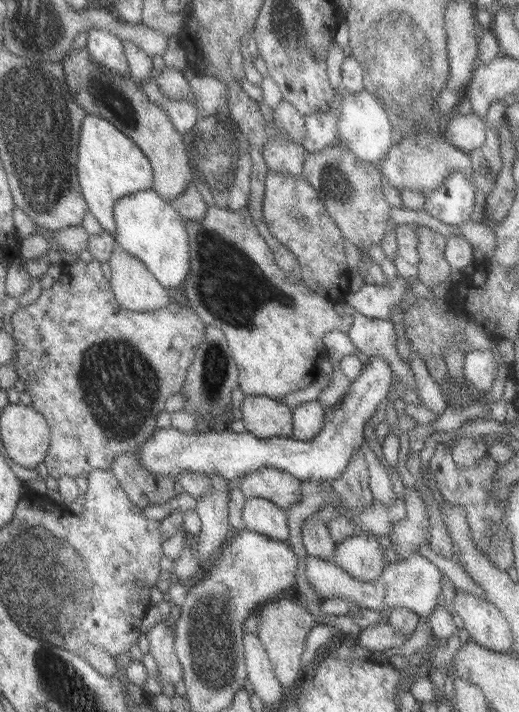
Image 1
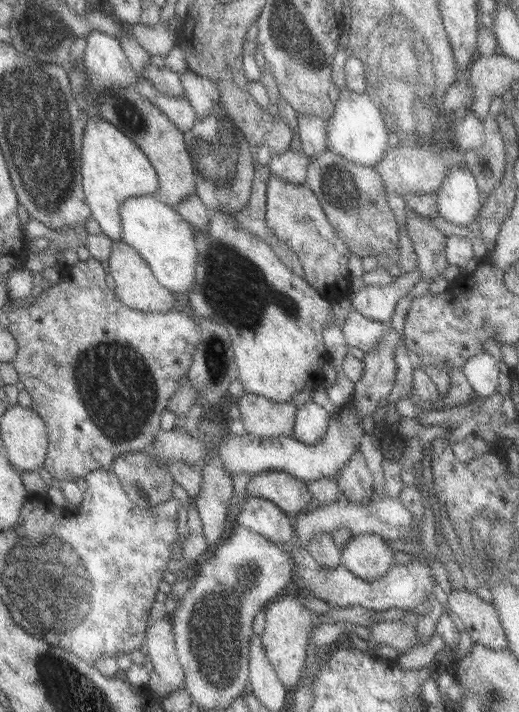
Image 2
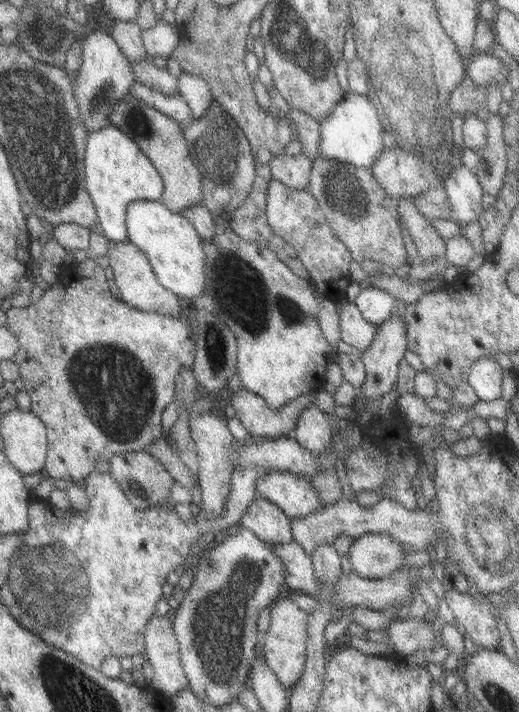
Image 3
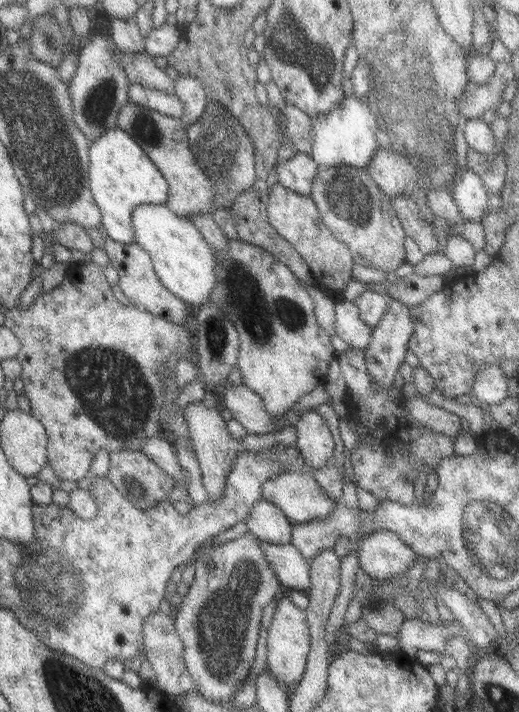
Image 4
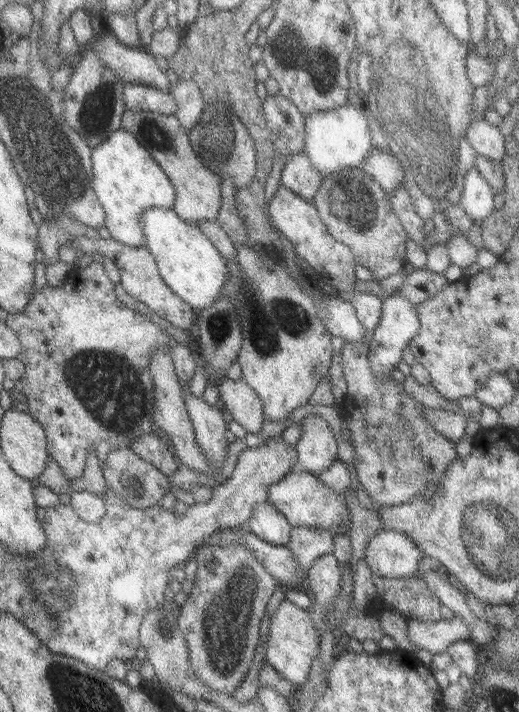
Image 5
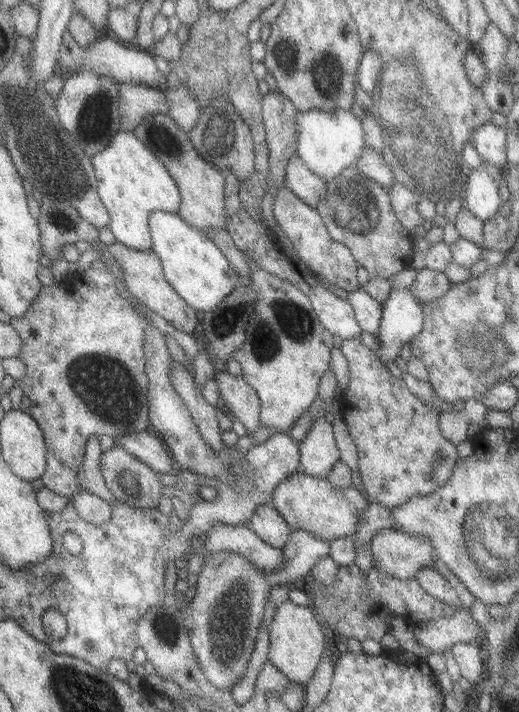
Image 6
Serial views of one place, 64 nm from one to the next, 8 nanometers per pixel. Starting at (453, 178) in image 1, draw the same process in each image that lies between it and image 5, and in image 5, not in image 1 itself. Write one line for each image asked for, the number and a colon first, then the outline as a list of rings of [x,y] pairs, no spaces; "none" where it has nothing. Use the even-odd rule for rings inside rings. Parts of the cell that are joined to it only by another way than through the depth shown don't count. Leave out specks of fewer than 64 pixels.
2: [[[449,168],[437,194],[437,218],[455,226],[469,226],[481,210],[479,186],[471,168]]]
3: [[[463,164],[457,166],[443,182],[447,200],[451,206],[451,220],[459,226],[477,222],[483,212],[483,190],[475,172],[469,172]]]
4: [[[465,170],[459,178],[455,176],[449,194],[453,196],[453,204],[459,208],[465,222],[481,222],[481,216],[489,212],[491,196],[487,194],[483,180],[471,170]]]
5: [[[473,166],[465,174],[465,184],[463,184],[463,194],[459,198],[459,206],[465,210],[469,218],[481,224],[483,218],[495,212],[493,196],[495,196],[495,190],[489,186],[489,182],[483,176],[479,176],[477,168]]]

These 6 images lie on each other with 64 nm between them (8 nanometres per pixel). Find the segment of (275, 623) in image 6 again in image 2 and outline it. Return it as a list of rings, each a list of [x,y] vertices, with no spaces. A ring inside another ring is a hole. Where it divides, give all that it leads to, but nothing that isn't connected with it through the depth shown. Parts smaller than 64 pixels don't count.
[[[281,596],[273,600],[269,606],[265,606],[265,630],[259,634],[261,646],[265,650],[265,656],[273,670],[277,672],[279,682],[291,692],[301,680],[303,680],[303,668],[305,668],[305,656],[307,656],[307,644],[313,630],[313,624],[321,620],[321,616],[315,616],[309,612],[297,596]]]

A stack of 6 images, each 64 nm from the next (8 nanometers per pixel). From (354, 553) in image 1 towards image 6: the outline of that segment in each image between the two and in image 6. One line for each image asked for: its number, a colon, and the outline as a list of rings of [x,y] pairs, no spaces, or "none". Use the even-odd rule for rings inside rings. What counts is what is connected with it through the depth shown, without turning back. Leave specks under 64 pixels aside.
2: [[[355,536],[341,550],[341,566],[345,566],[357,578],[373,582],[385,576],[391,566],[395,566],[393,550],[381,536]]]
3: [[[363,534],[353,540],[353,544],[345,556],[349,558],[353,574],[367,578],[367,580],[381,580],[381,578],[391,576],[393,572],[403,568],[401,562],[403,562],[405,554],[399,548],[399,542],[395,542],[389,534]]]
4: [[[391,532],[367,534],[357,546],[359,568],[371,576],[373,582],[405,576],[417,558],[417,554]]]
5: [[[377,530],[365,546],[365,564],[373,576],[381,578],[411,578],[425,554],[411,538],[393,530]]]
6: [[[379,530],[371,542],[373,568],[393,578],[413,578],[419,570],[429,568],[435,560],[433,546],[427,538],[419,538],[401,530]]]

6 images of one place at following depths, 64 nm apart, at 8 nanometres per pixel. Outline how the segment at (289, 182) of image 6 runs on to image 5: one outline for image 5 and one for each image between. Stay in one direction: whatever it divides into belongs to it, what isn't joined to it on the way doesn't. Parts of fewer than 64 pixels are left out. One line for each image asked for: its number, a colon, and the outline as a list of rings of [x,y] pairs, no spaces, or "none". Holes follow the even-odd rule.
5: [[[293,154],[285,160],[281,170],[281,186],[303,198],[305,202],[313,204],[313,196],[321,186],[323,176],[313,168],[313,164],[303,154]]]

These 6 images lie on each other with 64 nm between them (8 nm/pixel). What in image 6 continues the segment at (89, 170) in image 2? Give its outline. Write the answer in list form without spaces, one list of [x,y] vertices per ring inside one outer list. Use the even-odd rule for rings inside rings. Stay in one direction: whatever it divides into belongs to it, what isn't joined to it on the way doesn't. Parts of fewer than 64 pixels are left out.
[[[133,132],[113,134],[107,148],[91,156],[91,164],[97,178],[97,196],[109,214],[109,232],[115,236],[117,244],[131,250],[151,252],[149,216],[153,212],[173,212],[181,208],[181,194],[171,178],[167,166],[147,150]]]

